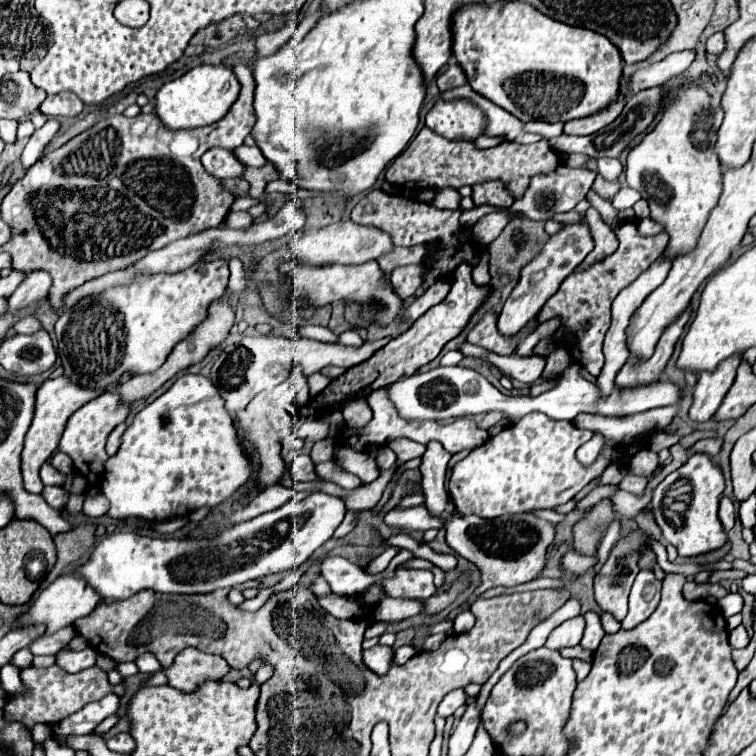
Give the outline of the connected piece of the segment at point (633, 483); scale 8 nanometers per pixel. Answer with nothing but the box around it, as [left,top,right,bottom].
[619,473,647,495]

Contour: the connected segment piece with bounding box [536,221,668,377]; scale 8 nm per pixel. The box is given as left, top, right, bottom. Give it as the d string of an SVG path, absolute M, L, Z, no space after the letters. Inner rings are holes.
M636 221L618 223L618 227L614 227L614 233L620 241L618 249L604 261L598 261L588 269L576 269L574 273L570 273L560 285L558 293L552 295L544 309L536 315L536 325L560 317L560 325L564 327L562 341L568 345L570 353L574 355L574 361L580 361L580 365L594 377L598 377L600 369L604 367L602 341L610 327L610 305L614 297L624 287L628 287L642 271L646 271L656 261L656 257L662 255L664 245L668 245L668 233L662 231L658 235L644 237L638 233Z

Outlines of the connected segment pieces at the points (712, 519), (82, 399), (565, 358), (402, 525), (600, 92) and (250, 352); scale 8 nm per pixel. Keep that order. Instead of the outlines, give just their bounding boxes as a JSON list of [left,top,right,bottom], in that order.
[[652,453,728,557],[22,377,102,495],[542,349,572,379],[384,505,444,531],[452,1,622,121],[212,335,391,413]]

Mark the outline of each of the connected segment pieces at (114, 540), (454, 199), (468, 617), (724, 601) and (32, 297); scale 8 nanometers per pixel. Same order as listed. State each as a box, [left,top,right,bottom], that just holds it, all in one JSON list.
[[76,491,346,599],[430,189,460,209],[453,610,475,634],[718,593,742,619],[4,271,52,315]]

